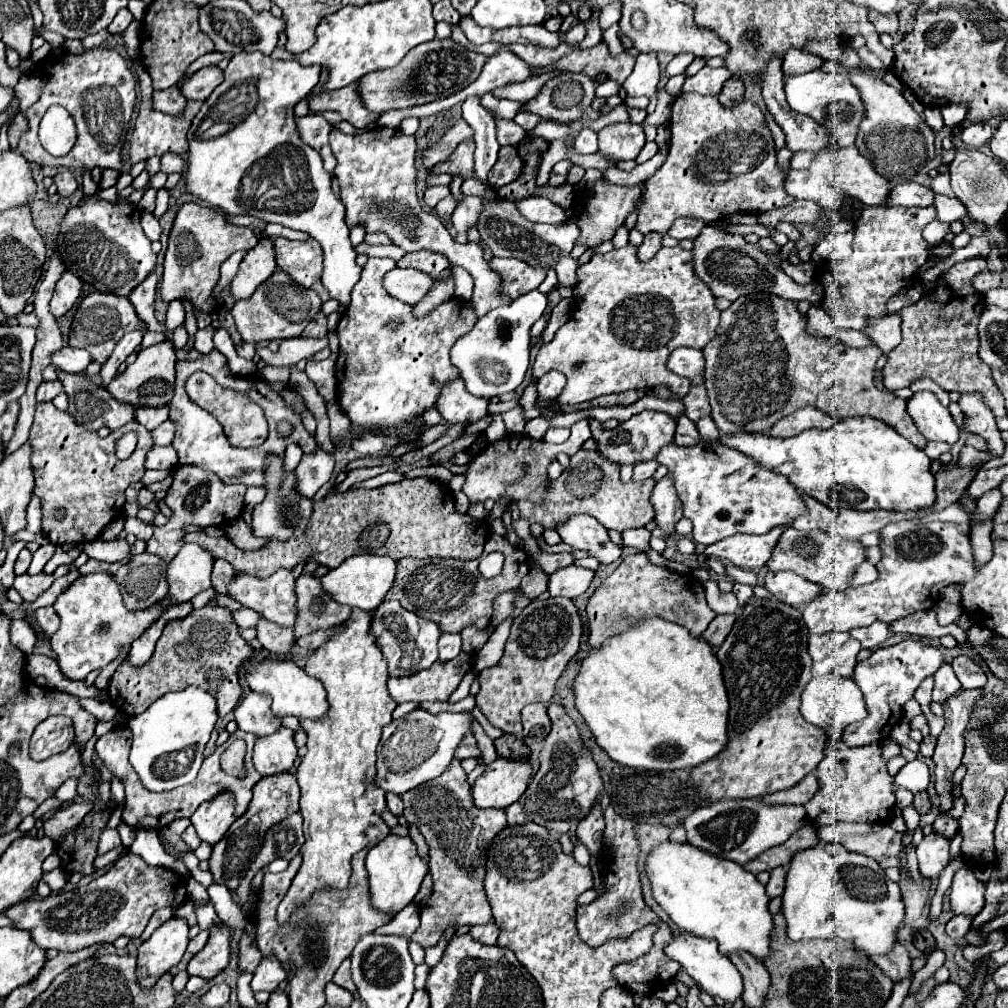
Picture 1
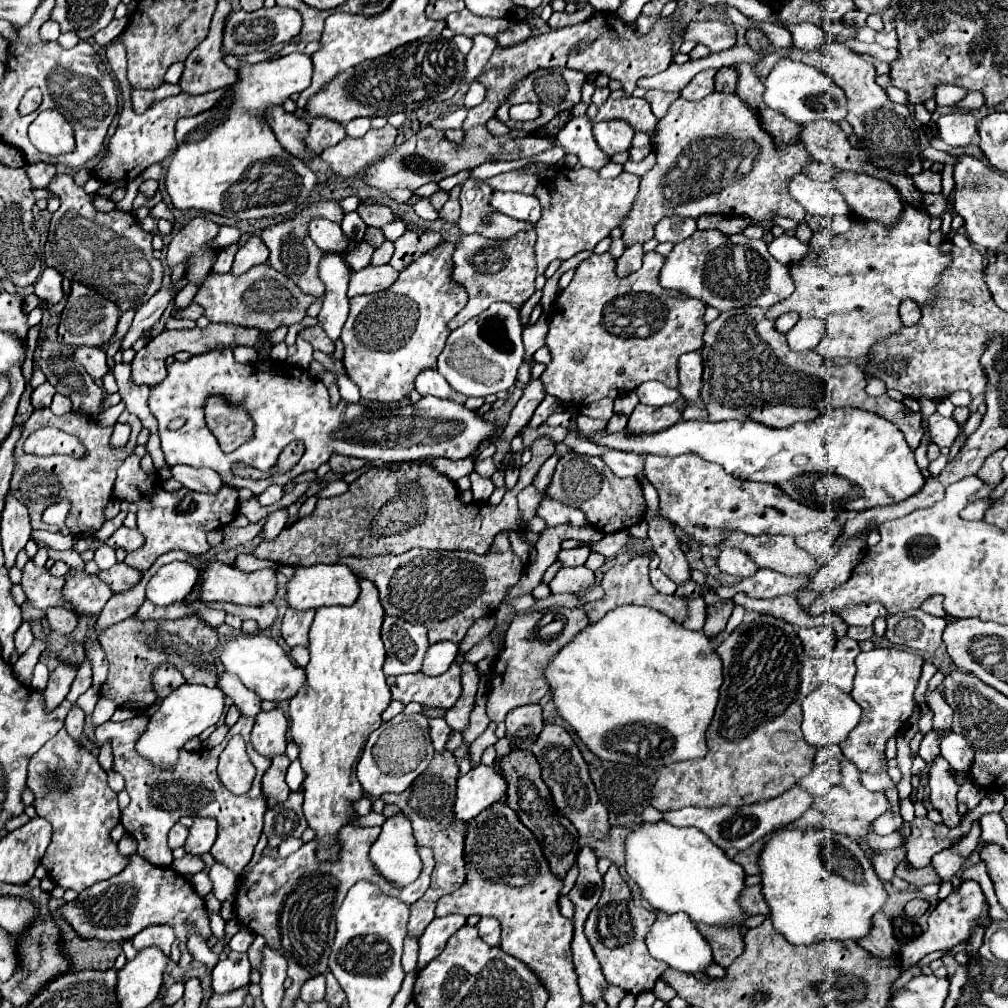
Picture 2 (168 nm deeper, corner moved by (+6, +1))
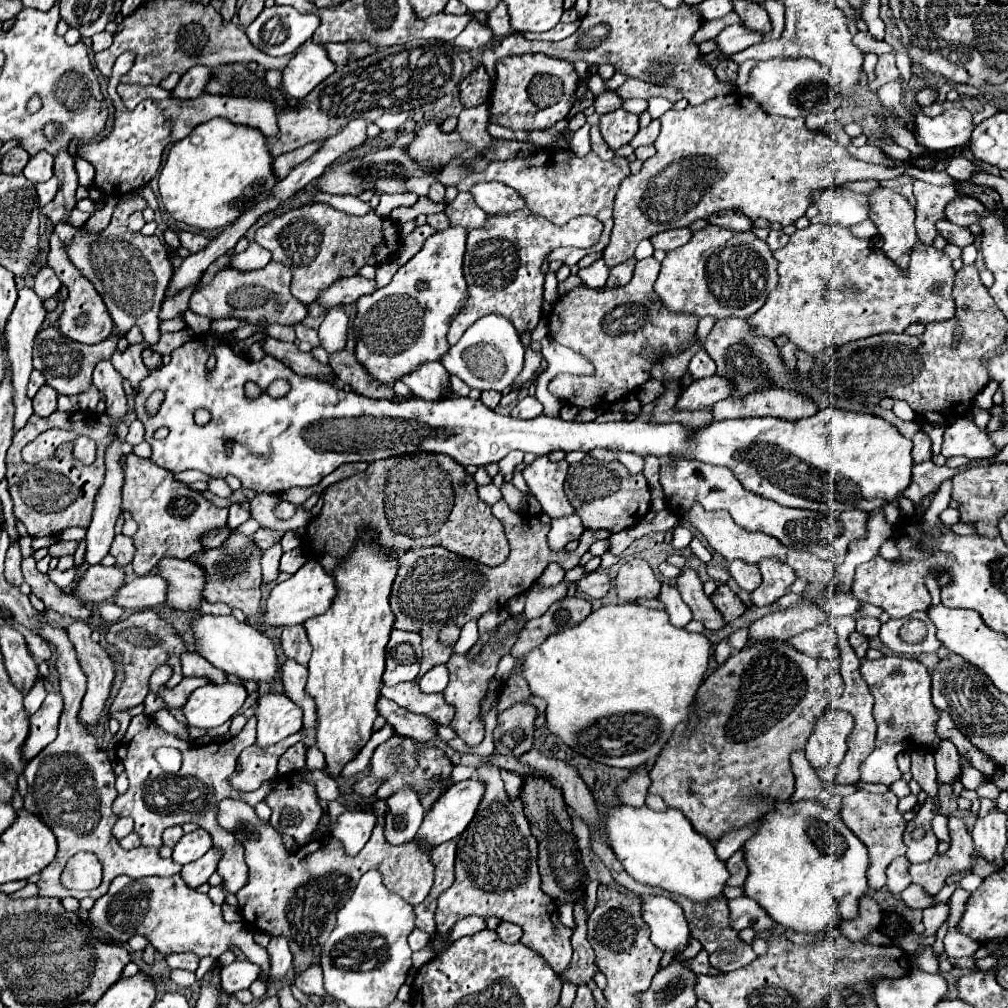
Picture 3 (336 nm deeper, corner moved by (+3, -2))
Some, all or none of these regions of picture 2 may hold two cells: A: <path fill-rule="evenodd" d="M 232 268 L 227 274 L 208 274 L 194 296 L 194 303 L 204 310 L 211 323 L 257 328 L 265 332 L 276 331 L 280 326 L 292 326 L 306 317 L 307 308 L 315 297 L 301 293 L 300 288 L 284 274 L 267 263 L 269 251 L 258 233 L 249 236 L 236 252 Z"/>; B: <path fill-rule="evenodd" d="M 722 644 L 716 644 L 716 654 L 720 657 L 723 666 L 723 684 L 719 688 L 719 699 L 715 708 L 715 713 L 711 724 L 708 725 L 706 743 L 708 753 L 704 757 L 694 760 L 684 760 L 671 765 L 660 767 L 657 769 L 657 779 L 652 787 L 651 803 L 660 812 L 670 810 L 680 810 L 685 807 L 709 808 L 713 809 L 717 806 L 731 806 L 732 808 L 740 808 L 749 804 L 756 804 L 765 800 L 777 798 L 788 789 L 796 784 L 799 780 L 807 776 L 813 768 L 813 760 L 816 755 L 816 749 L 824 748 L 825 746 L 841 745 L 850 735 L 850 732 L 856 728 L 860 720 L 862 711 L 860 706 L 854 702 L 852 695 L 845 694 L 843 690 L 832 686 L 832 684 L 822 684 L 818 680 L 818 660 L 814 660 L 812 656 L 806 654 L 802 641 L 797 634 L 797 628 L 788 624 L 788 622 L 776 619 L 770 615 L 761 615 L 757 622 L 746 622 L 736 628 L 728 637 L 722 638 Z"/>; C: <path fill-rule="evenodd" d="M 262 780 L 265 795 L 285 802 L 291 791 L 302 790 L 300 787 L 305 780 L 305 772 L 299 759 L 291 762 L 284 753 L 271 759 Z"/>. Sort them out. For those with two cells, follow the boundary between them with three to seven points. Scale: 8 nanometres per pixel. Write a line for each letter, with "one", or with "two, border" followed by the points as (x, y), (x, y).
A: two, border (266, 263), (257, 263), (239, 275), (229, 271)
B: two, border (819, 686), (800, 705), (802, 710), (800, 725), (802, 737), (815, 749)
C: two, border (291, 762), (287, 766), (284, 776), (284, 781), (291, 790)

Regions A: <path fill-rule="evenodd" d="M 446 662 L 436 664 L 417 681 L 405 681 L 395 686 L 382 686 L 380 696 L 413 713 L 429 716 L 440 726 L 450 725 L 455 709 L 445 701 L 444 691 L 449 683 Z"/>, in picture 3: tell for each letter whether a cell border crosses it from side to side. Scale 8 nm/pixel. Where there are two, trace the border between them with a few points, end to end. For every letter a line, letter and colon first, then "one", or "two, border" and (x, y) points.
A: two, border (419, 683), (418, 686), (424, 692), (441, 692)

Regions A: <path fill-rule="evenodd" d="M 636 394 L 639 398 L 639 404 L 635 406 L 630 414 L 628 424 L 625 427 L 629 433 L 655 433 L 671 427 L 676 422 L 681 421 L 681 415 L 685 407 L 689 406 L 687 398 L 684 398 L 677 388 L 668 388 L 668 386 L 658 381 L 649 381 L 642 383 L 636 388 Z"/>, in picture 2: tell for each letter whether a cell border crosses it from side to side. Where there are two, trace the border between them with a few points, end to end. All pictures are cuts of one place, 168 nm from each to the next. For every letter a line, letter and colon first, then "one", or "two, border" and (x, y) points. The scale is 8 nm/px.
A: two, border (680, 394), (674, 401), (661, 406), (639, 403)

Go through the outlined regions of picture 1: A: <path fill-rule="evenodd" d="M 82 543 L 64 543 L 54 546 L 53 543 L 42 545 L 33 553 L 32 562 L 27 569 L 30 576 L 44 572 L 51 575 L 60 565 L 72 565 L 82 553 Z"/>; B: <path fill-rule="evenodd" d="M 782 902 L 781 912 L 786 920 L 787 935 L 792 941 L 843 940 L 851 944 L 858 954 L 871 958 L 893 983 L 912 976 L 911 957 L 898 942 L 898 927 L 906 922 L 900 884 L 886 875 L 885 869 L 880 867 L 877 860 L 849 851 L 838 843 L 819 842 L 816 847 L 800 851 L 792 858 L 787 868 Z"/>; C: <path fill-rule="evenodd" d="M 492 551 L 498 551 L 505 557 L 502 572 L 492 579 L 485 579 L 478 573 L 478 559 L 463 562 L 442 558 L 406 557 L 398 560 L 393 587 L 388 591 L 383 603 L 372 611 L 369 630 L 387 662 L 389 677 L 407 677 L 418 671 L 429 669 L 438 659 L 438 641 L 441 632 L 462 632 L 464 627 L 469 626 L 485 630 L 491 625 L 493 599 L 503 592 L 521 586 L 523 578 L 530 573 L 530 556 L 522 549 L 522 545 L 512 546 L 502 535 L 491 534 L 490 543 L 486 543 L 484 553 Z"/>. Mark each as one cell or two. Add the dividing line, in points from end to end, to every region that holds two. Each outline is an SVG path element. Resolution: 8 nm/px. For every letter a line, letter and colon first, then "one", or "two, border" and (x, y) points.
A: two, border (56, 546), (53, 554), (43, 566), (42, 571)
B: two, border (899, 942), (886, 954), (874, 955), (871, 958)
C: two, border (385, 600), (395, 599), (406, 609), (413, 611), (423, 618), (431, 619), (441, 631)

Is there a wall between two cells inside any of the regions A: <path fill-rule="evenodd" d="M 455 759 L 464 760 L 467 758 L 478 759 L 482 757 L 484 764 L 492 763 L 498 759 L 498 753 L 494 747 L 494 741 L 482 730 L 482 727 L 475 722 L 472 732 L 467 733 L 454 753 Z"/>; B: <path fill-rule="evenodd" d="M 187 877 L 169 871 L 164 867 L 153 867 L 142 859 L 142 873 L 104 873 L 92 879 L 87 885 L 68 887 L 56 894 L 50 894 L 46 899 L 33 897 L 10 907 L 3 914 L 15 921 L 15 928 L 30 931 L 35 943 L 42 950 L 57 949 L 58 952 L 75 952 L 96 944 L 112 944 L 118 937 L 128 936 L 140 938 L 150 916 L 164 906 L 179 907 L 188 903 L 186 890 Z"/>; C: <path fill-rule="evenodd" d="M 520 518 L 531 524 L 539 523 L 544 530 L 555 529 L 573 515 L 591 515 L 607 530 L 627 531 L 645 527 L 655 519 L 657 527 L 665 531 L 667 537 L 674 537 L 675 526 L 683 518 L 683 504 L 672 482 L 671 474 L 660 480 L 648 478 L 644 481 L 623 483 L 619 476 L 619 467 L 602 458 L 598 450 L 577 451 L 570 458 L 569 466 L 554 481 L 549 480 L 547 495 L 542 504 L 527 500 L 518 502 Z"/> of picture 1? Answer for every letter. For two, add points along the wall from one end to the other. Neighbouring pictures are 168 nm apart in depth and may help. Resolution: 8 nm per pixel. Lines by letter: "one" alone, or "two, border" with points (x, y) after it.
A: two, border (471, 732), (476, 739), (481, 756)
B: one
C: two, border (657, 482), (650, 491), (649, 496), (649, 502), (654, 510), (654, 518)

